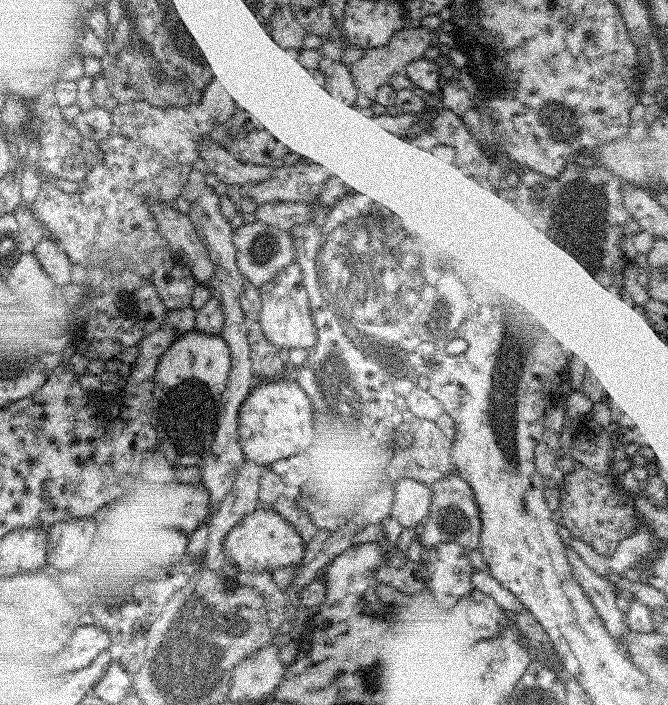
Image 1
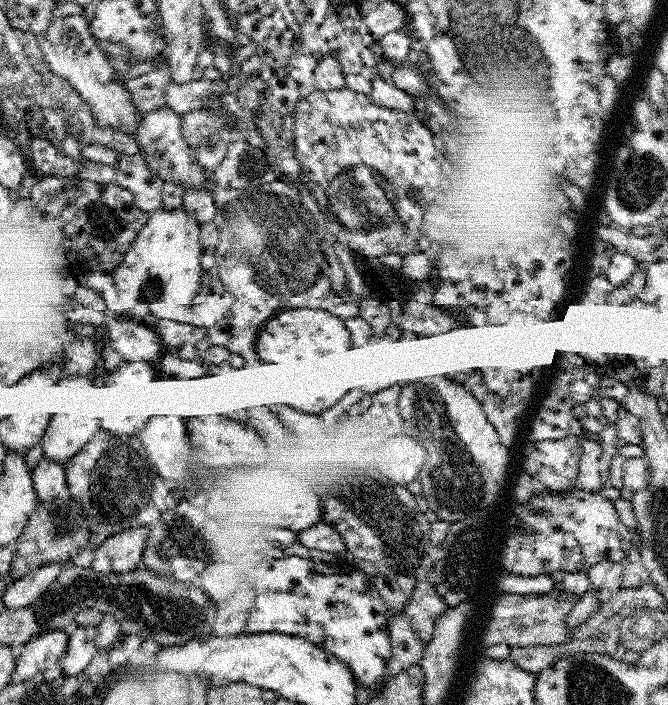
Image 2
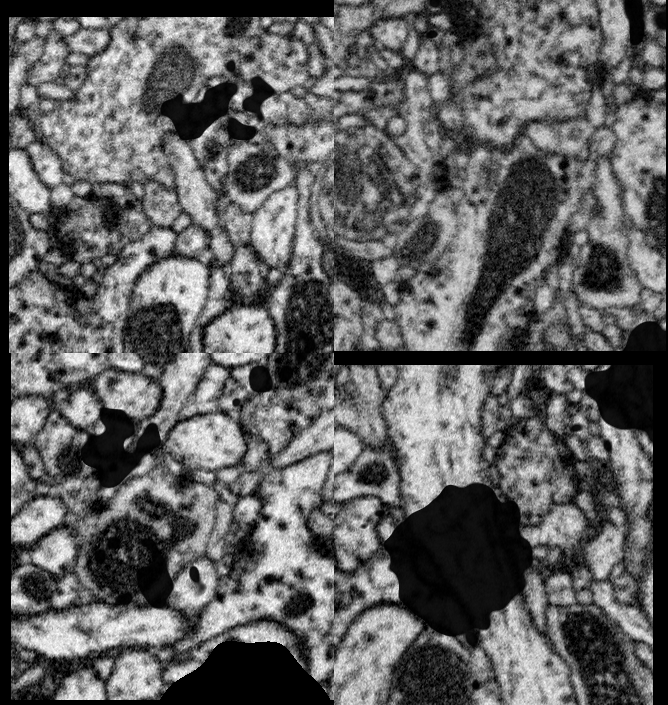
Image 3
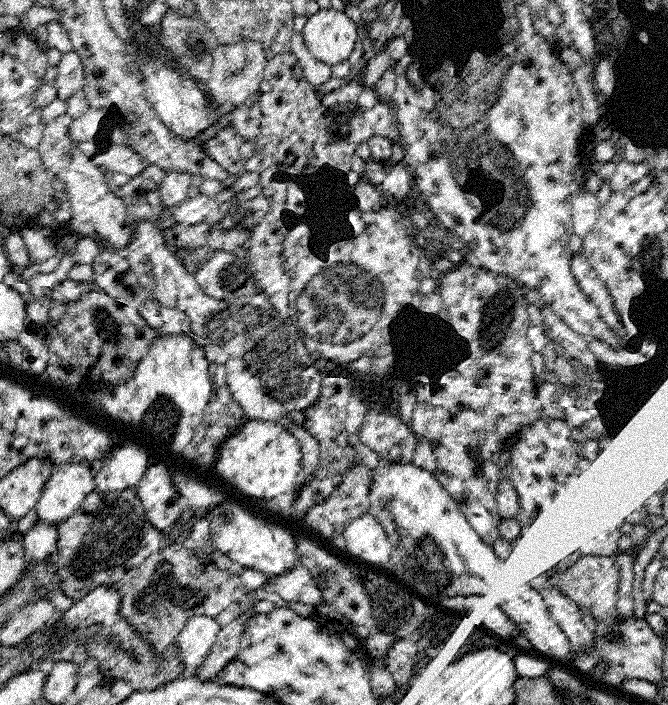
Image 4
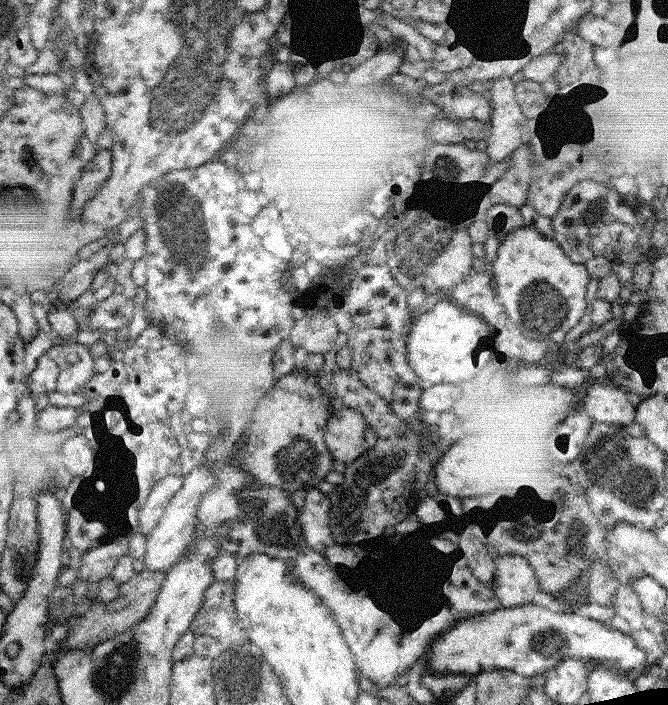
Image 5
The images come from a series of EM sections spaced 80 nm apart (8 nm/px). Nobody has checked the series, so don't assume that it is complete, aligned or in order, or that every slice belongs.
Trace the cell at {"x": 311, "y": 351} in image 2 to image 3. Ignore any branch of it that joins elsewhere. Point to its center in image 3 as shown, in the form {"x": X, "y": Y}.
{"x": 239, "y": 343}

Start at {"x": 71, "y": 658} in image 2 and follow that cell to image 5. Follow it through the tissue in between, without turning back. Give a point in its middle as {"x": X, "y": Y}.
{"x": 650, "y": 594}

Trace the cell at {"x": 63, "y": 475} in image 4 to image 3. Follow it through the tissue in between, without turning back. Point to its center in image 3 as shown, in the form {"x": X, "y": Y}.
{"x": 23, "y": 418}

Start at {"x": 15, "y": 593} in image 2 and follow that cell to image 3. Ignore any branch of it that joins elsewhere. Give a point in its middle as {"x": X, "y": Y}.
{"x": 43, "y": 514}

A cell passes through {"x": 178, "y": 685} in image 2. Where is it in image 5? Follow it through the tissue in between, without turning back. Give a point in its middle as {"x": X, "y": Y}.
{"x": 564, "y": 685}

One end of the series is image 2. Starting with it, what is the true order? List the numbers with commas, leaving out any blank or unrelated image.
2, 4, 5, 1, 3

